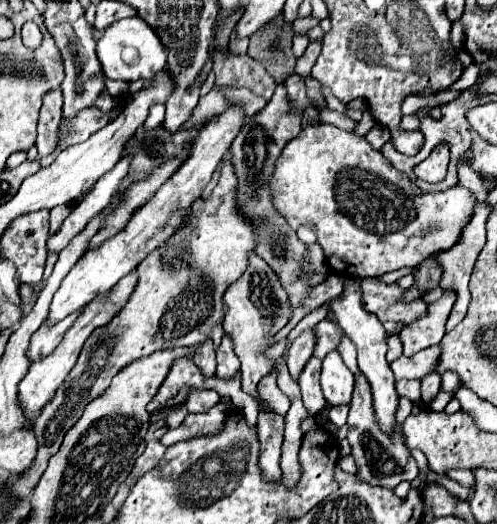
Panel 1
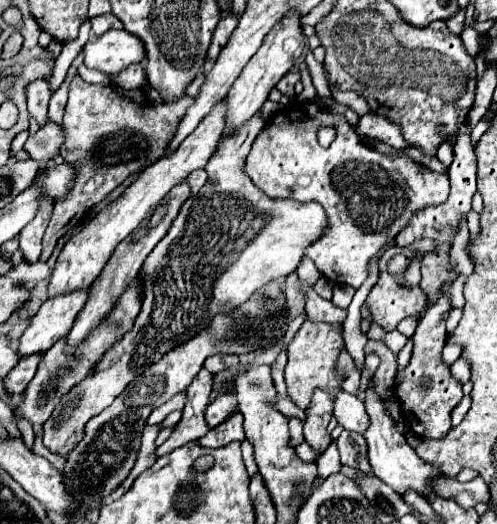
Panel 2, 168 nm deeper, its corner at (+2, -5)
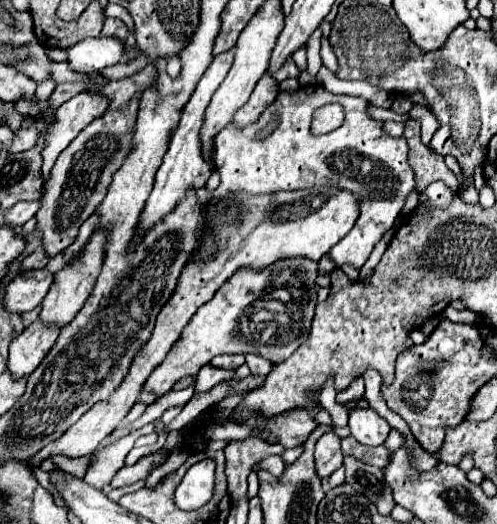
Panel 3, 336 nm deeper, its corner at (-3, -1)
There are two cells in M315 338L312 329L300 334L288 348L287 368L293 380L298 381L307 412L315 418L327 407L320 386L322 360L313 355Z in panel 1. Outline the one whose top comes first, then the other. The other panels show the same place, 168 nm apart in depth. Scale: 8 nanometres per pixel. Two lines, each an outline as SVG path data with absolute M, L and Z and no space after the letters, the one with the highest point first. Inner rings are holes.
M309 329L295 338L291 347L288 348L287 368L293 380L298 381L304 364L307 364L308 357L313 355L314 345L315 338L312 335L312 329Z
M314 355L308 357L307 364L304 364L300 372L298 384L302 394L302 400L307 412L315 418L327 407L328 402L324 399L320 386L320 372L322 360Z

